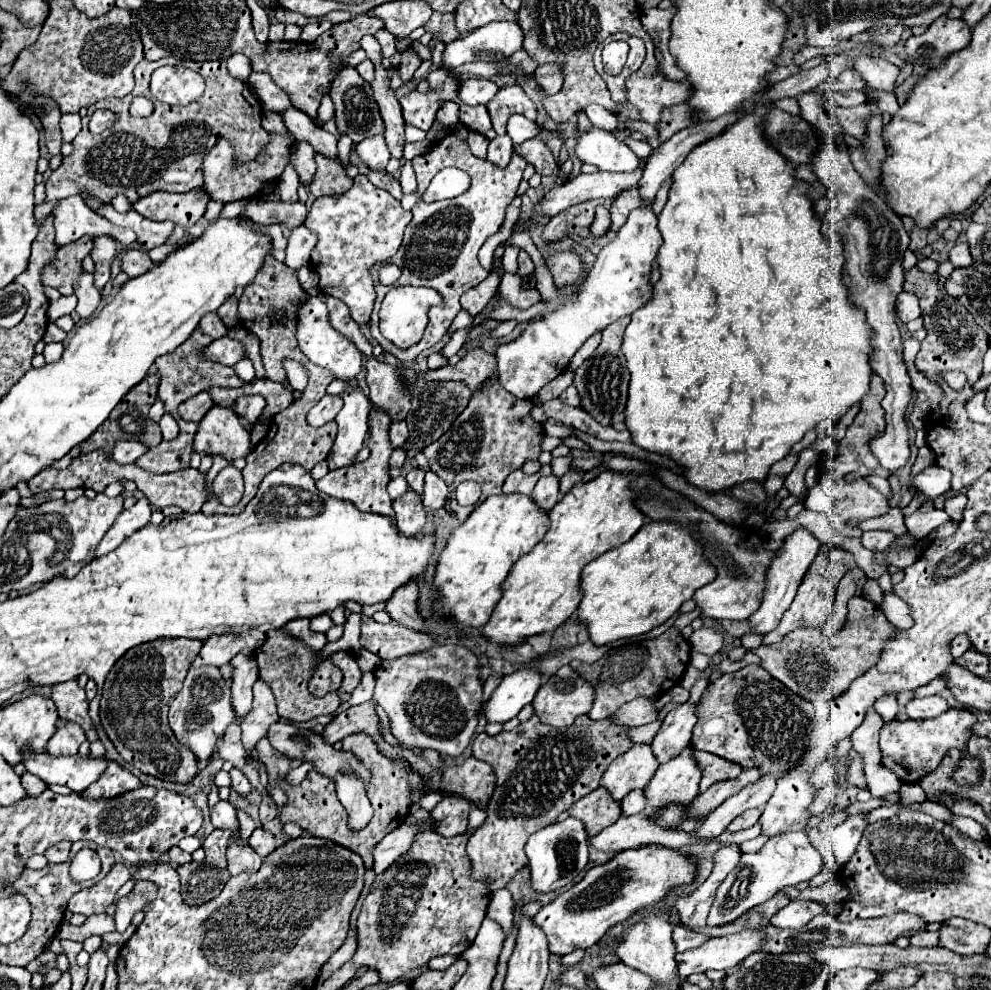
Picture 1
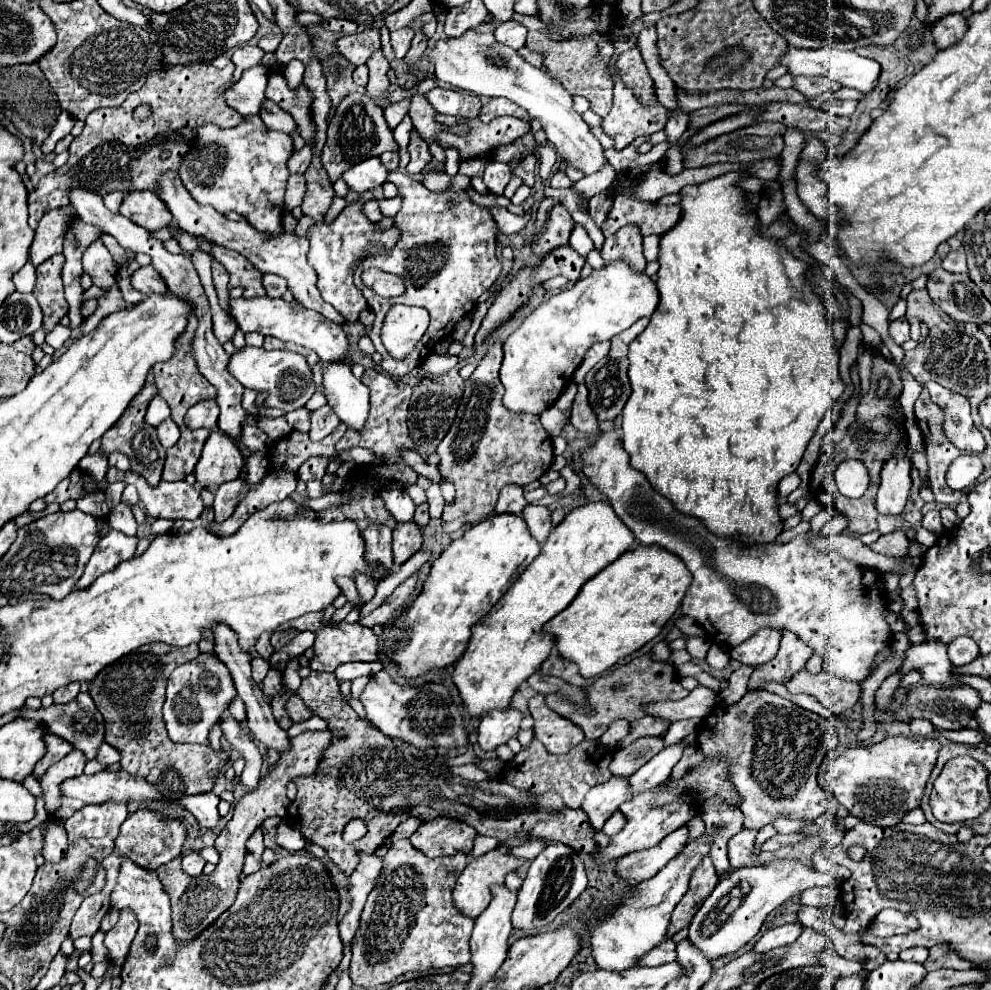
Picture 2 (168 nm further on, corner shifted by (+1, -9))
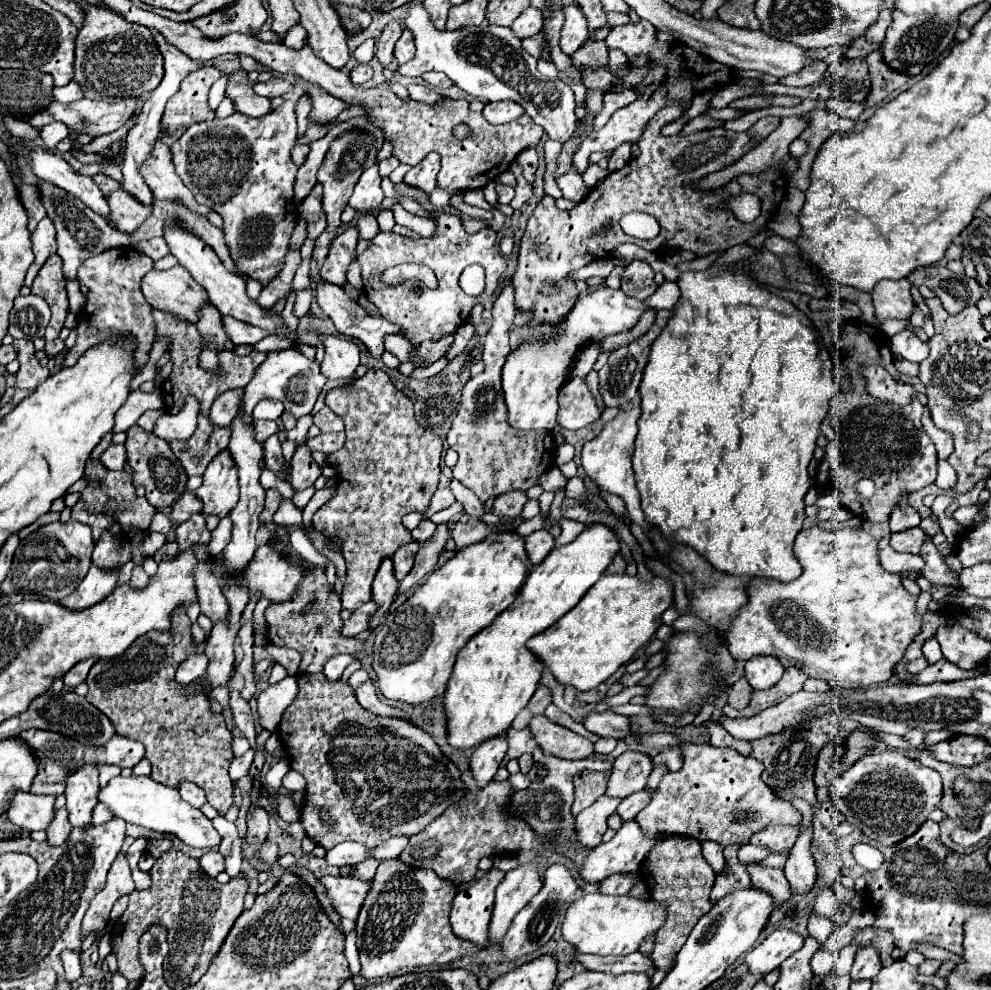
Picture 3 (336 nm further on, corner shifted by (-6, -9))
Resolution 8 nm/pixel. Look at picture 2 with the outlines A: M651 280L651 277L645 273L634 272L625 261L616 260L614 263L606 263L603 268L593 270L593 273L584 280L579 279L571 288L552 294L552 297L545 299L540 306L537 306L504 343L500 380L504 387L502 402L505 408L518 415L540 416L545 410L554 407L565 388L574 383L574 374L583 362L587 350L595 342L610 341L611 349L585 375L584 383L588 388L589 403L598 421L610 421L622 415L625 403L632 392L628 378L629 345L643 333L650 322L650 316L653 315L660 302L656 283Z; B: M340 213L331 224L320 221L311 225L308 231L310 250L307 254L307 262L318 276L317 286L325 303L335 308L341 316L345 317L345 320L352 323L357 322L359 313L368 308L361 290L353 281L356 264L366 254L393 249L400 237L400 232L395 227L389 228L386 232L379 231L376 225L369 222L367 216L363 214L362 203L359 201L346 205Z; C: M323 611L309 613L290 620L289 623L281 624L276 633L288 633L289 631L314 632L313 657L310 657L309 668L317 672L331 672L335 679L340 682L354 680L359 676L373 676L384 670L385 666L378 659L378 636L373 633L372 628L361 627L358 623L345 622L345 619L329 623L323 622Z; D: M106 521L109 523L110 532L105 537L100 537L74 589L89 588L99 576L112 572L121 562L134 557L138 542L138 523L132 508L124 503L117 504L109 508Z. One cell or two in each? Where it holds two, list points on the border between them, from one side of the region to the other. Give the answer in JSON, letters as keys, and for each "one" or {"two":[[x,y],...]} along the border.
{"A":{"two":[[649,317],[643,316],[637,319],[609,340]]},"B":"one","C":{"two":[[376,660],[345,662],[338,665],[331,672]]},"D":{"two":[[110,529],[117,529],[126,535],[135,537]]}}

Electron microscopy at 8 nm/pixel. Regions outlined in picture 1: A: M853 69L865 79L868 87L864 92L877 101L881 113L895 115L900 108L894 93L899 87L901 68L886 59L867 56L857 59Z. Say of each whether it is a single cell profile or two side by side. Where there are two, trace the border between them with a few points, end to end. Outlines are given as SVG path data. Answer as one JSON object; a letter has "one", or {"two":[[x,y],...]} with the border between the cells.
{"A":{"two":[[868,87],[871,86],[893,93]]}}

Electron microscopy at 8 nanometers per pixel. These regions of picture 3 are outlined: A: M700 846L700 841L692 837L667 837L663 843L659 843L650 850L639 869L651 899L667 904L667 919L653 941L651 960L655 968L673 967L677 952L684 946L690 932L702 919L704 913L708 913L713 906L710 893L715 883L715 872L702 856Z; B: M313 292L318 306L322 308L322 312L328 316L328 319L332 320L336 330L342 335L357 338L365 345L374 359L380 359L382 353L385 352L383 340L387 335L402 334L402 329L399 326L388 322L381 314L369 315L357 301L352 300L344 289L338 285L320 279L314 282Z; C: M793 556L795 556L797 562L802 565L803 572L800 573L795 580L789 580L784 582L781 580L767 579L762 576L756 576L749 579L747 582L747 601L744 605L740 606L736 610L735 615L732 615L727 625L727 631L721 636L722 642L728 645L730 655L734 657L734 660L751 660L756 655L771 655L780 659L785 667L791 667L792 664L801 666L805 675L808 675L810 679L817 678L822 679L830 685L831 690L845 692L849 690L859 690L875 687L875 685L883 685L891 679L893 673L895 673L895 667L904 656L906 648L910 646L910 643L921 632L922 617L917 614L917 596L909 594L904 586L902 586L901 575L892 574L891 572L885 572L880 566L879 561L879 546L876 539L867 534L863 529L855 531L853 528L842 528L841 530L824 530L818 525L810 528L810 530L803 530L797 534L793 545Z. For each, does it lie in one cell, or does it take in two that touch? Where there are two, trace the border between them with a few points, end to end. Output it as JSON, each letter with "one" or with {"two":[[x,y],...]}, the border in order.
{"A":"one","B":"one","C":"one"}

